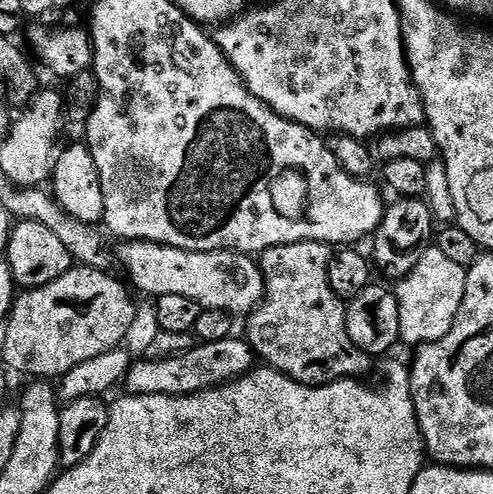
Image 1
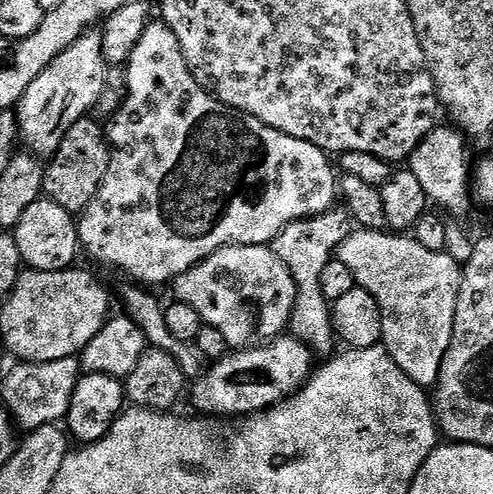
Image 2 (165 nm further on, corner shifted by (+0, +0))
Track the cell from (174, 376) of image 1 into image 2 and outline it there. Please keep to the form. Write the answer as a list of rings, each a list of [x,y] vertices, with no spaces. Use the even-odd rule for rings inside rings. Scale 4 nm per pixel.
[[[291,334],[259,346],[229,351],[195,377],[192,400],[198,411],[212,416],[208,418],[243,418],[253,412],[265,412],[291,398],[308,383],[314,371],[312,359],[312,349]]]

